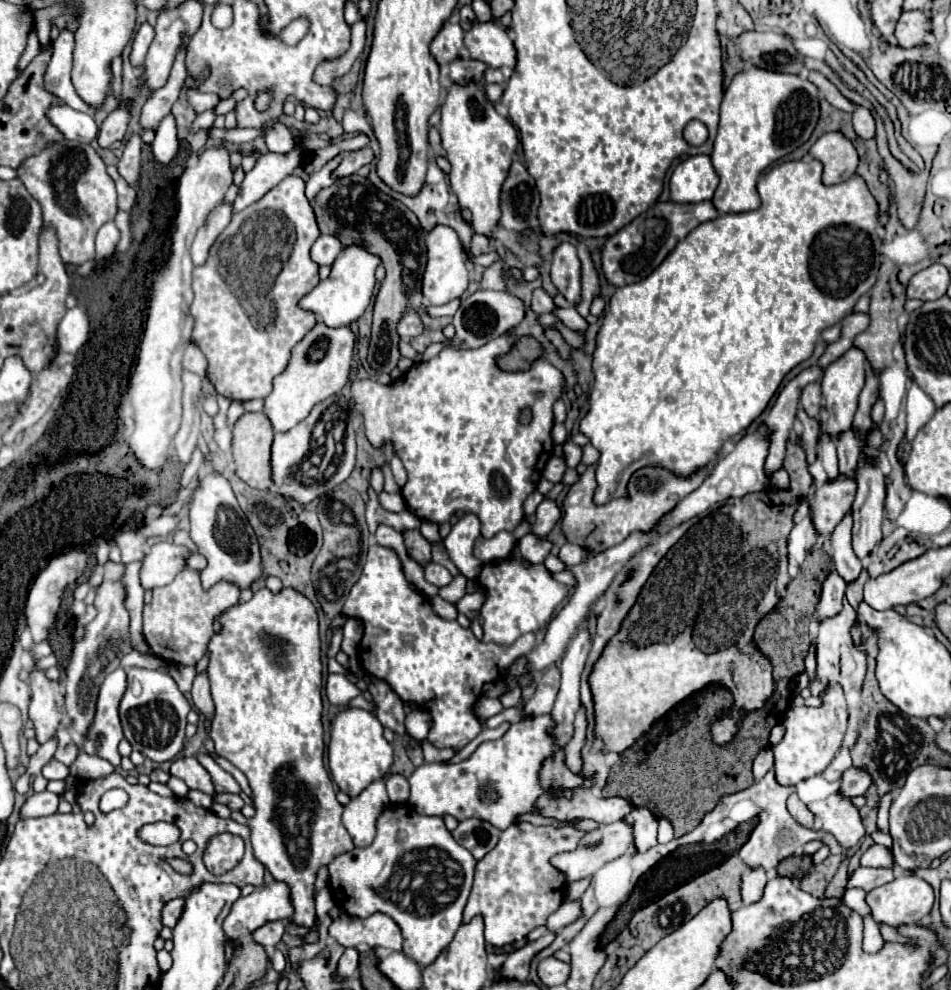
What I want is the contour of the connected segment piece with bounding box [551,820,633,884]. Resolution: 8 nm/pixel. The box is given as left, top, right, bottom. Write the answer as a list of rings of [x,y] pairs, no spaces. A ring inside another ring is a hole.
[[[619,820],[619,822],[613,822],[613,824],[605,824],[605,826],[599,826],[597,830],[591,830],[587,832],[581,840],[579,840],[579,846],[571,852],[561,852],[561,854],[555,854],[551,858],[551,864],[553,868],[557,868],[563,876],[565,876],[565,882],[571,884],[571,882],[577,882],[581,878],[589,878],[593,876],[603,864],[623,856],[627,852],[627,848],[631,846],[633,842],[633,828],[625,822],[625,820]]]

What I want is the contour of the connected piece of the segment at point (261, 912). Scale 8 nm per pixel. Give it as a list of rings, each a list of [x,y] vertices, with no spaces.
[[[271,882],[249,896],[239,898],[223,922],[227,940],[239,946],[243,934],[253,934],[259,926],[273,920],[289,920],[293,916],[291,892],[285,882]]]

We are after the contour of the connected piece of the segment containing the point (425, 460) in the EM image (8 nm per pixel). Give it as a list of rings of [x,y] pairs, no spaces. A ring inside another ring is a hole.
[[[499,336],[497,340],[491,340],[489,344],[483,344],[481,348],[451,348],[451,346],[445,346],[441,352],[425,362],[425,364],[415,364],[407,374],[403,374],[397,382],[393,384],[379,384],[375,380],[359,380],[359,378],[353,378],[351,380],[351,398],[355,402],[355,410],[363,414],[365,418],[365,430],[367,430],[367,438],[371,440],[371,444],[385,444],[385,442],[391,442],[395,452],[401,456],[405,468],[407,468],[407,484],[401,488],[401,494],[403,494],[403,500],[407,504],[407,510],[411,514],[415,514],[419,520],[427,520],[427,522],[435,522],[435,524],[441,524],[441,522],[449,522],[451,516],[459,510],[463,512],[471,512],[475,514],[479,520],[481,520],[481,534],[485,538],[491,538],[495,536],[497,532],[501,530],[513,530],[521,520],[523,520],[523,502],[525,498],[537,488],[537,482],[541,478],[541,472],[547,464],[547,460],[553,456],[553,440],[551,440],[551,428],[553,428],[553,400],[557,400],[563,392],[563,384],[565,384],[565,378],[563,374],[551,366],[547,360],[543,358],[537,358],[533,362],[533,366],[527,370],[527,372],[503,372],[497,368],[495,364],[495,358],[501,356],[501,354],[507,354],[513,346],[513,340],[509,340],[507,336]],[[523,408],[531,408],[531,422],[527,426],[521,426],[519,422],[519,416],[523,412]]]

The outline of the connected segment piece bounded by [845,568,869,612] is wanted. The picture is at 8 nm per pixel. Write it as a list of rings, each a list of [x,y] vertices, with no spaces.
[[[863,568],[861,570],[861,576],[857,580],[853,580],[853,584],[847,584],[847,590],[845,590],[845,600],[853,606],[853,610],[857,612],[857,604],[863,600],[863,584],[869,580],[869,574],[867,570]]]

